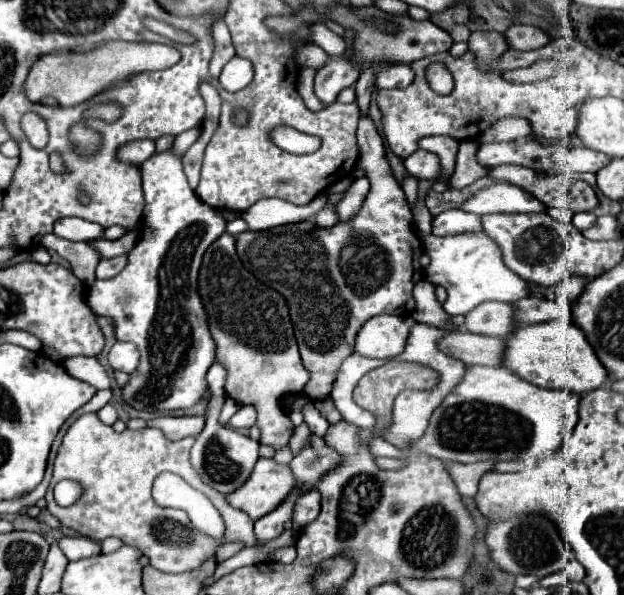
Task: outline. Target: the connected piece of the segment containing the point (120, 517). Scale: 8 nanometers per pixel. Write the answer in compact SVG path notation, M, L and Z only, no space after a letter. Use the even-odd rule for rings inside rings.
M84 414L68 428L58 456L54 460L52 482L46 492L48 510L54 518L60 520L62 526L72 528L86 538L98 542L108 536L120 538L124 544L148 556L150 564L156 570L172 574L182 574L200 568L206 560L216 558L216 550L226 542L242 542L244 546L254 546L256 536L254 522L250 520L250 516L240 510L234 510L226 502L224 494L206 486L200 480L200 476L192 470L192 444L192 436L178 442L170 442L156 428L124 430L122 434L118 434L110 426L102 424L96 414ZM160 472L174 472L182 476L192 488L200 490L210 498L210 502L216 506L226 524L226 530L220 538L212 538L196 530L184 510L162 508L152 500L152 482ZM64 478L76 480L84 486L82 498L68 508L58 506L52 498L52 486Z

